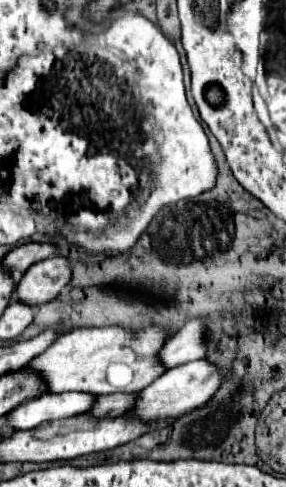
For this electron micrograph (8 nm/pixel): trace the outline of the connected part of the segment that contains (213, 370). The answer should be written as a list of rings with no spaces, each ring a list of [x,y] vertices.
[[[206,359],[184,363],[182,367],[168,369],[162,379],[156,379],[150,387],[142,389],[142,393],[138,393],[136,407],[128,415],[134,415],[142,421],[154,421],[158,417],[180,417],[182,413],[188,413],[206,403],[214,395],[214,391],[220,389],[222,383],[224,371],[216,363],[210,363]]]

